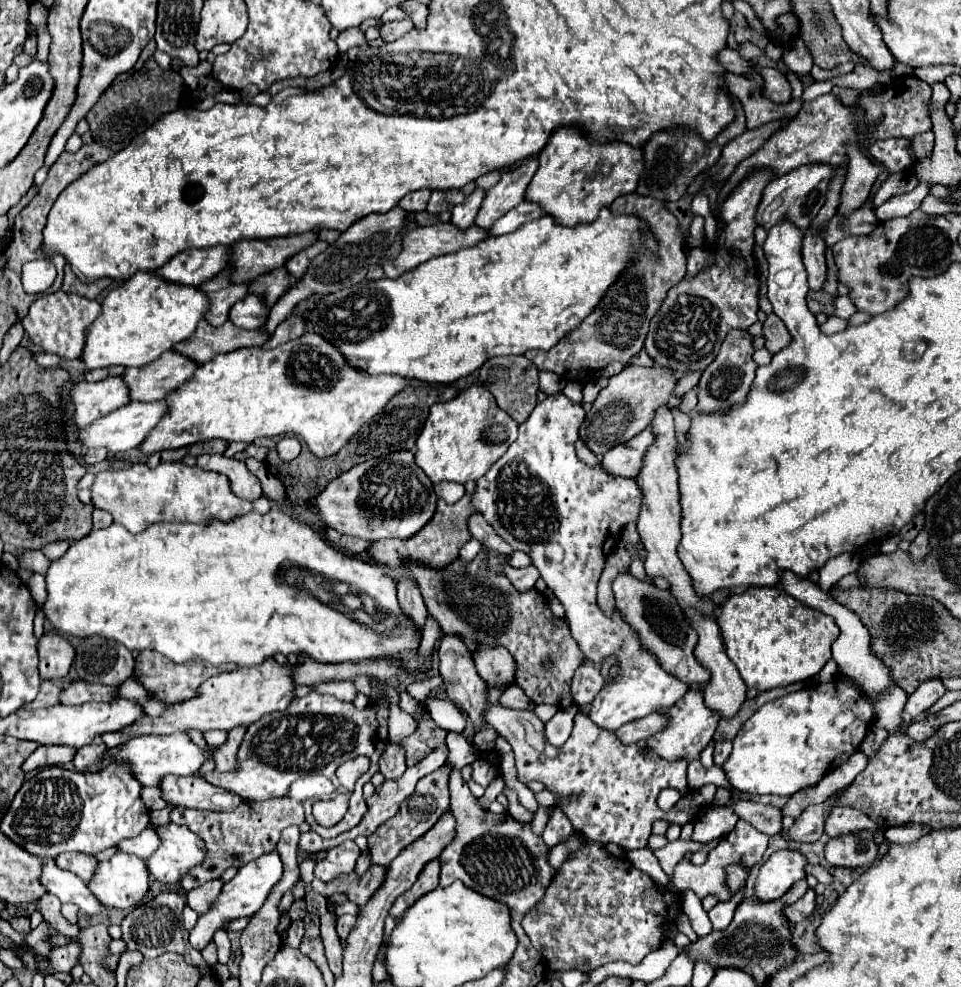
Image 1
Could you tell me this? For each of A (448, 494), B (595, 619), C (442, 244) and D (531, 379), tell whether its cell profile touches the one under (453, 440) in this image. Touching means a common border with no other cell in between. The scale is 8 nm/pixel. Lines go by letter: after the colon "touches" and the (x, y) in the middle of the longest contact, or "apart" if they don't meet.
A: touches (449, 481)
B: touches (503, 455)
C: apart
D: touches (497, 403)

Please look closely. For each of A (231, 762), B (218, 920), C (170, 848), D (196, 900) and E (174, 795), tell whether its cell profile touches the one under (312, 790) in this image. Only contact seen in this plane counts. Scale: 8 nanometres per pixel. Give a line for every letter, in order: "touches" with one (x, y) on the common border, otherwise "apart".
A: apart
B: touches (257, 857)
C: touches (197, 836)
D: touches (203, 883)
E: touches (209, 810)

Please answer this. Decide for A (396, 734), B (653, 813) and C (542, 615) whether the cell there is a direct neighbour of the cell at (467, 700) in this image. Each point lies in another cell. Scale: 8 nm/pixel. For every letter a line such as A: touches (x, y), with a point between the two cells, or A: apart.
A: apart
B: touches (484, 705)
C: touches (462, 639)

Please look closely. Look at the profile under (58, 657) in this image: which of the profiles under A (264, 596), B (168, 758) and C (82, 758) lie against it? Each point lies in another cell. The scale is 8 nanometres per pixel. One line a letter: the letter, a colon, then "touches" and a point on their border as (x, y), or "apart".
A: touches (59, 633)
B: apart
C: apart

